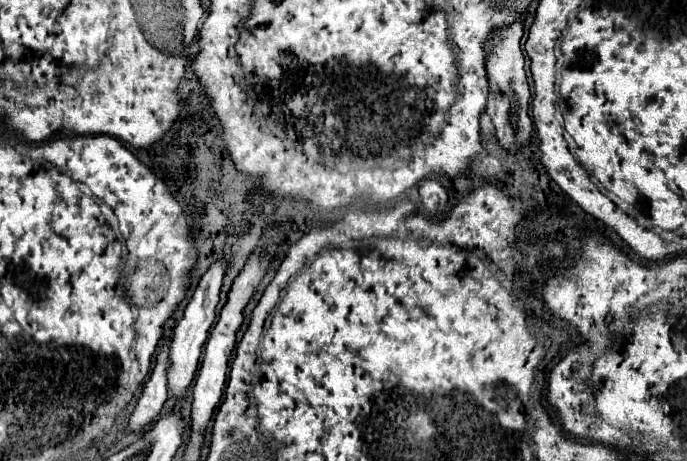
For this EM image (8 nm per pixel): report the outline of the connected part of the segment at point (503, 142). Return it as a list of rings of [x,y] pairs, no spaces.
[[[514,24],[510,28],[502,28],[496,32],[496,38],[492,44],[486,44],[488,50],[488,78],[490,78],[490,104],[488,104],[488,116],[492,118],[498,144],[508,152],[518,152],[524,144],[532,142],[532,120],[528,114],[530,106],[530,88],[524,72],[524,54],[520,48],[522,38],[522,24]]]

